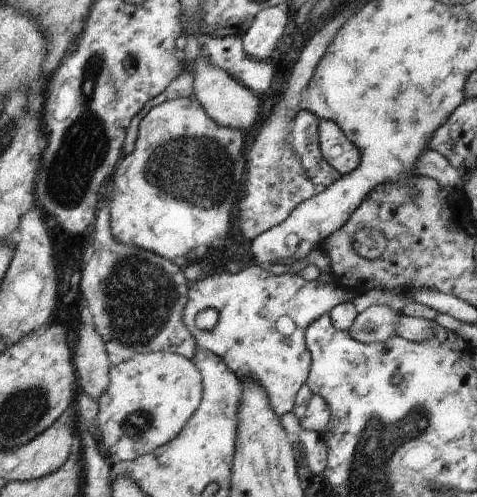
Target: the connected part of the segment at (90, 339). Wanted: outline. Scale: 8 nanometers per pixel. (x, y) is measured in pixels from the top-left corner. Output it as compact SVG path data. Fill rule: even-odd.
M84 323L77 329L77 343L73 355L73 367L78 376L78 388L83 389L96 402L109 385L112 363L107 357L103 340L93 323Z

